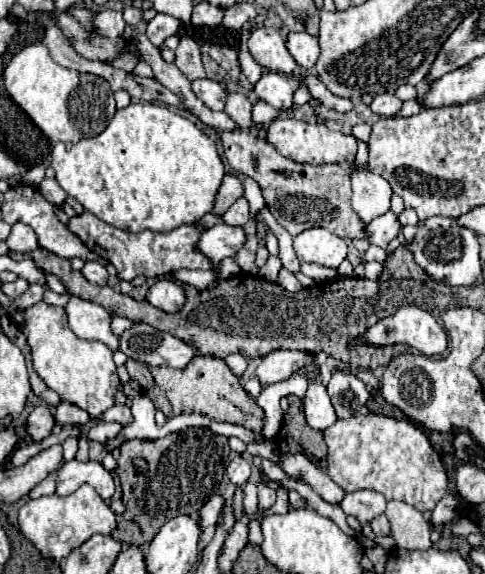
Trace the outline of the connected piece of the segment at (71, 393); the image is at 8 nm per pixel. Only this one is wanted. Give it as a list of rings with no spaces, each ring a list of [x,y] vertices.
[[[38,302],[24,310],[24,336],[32,348],[32,362],[38,376],[58,392],[60,400],[76,404],[86,410],[92,418],[102,418],[102,414],[114,406],[114,396],[120,386],[116,364],[112,360],[112,350],[102,342],[80,340],[68,326],[64,308]]]

